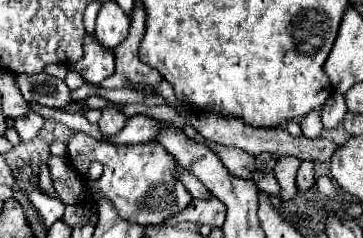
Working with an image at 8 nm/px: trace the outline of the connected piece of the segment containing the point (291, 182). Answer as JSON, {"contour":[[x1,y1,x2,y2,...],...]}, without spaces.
{"contour":[[283,156,277,160,273,172,275,172,275,178,281,186,281,200,287,202,291,200,295,194,297,194,297,186,295,186,295,174,297,174,297,168,299,168,299,158,293,158,293,156]]}

